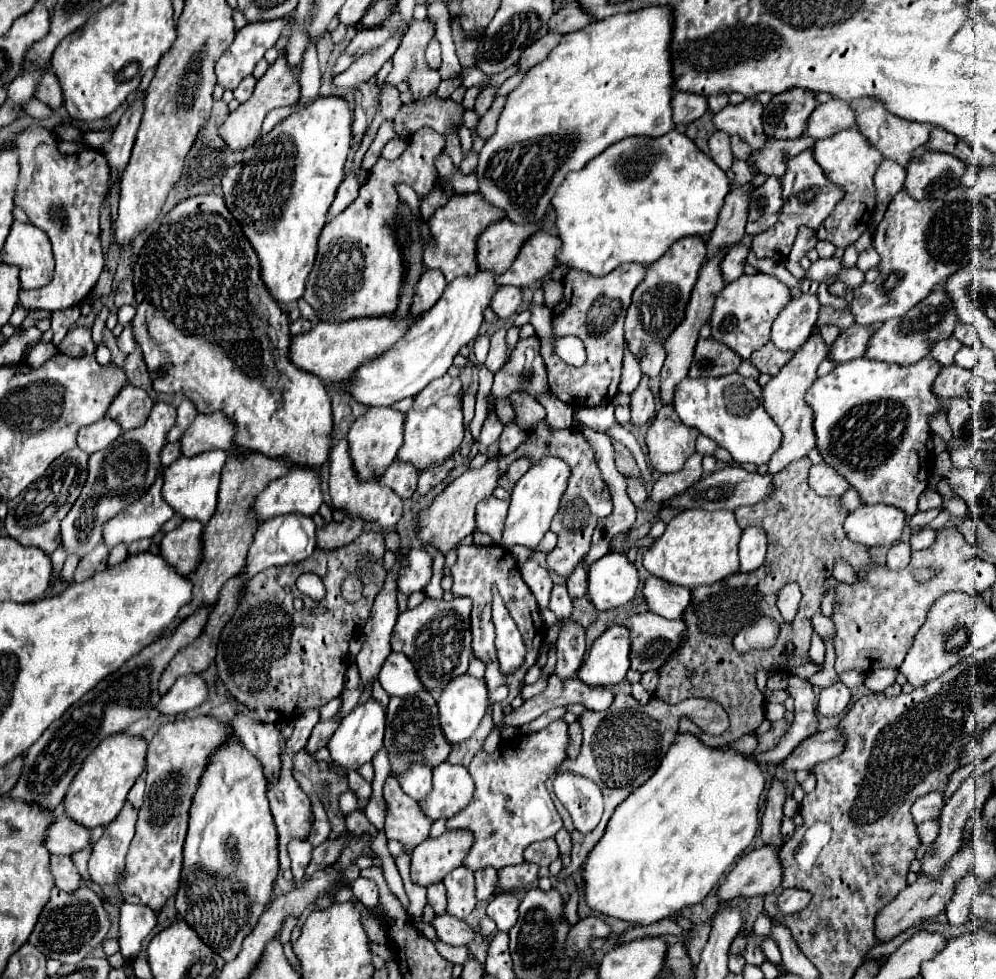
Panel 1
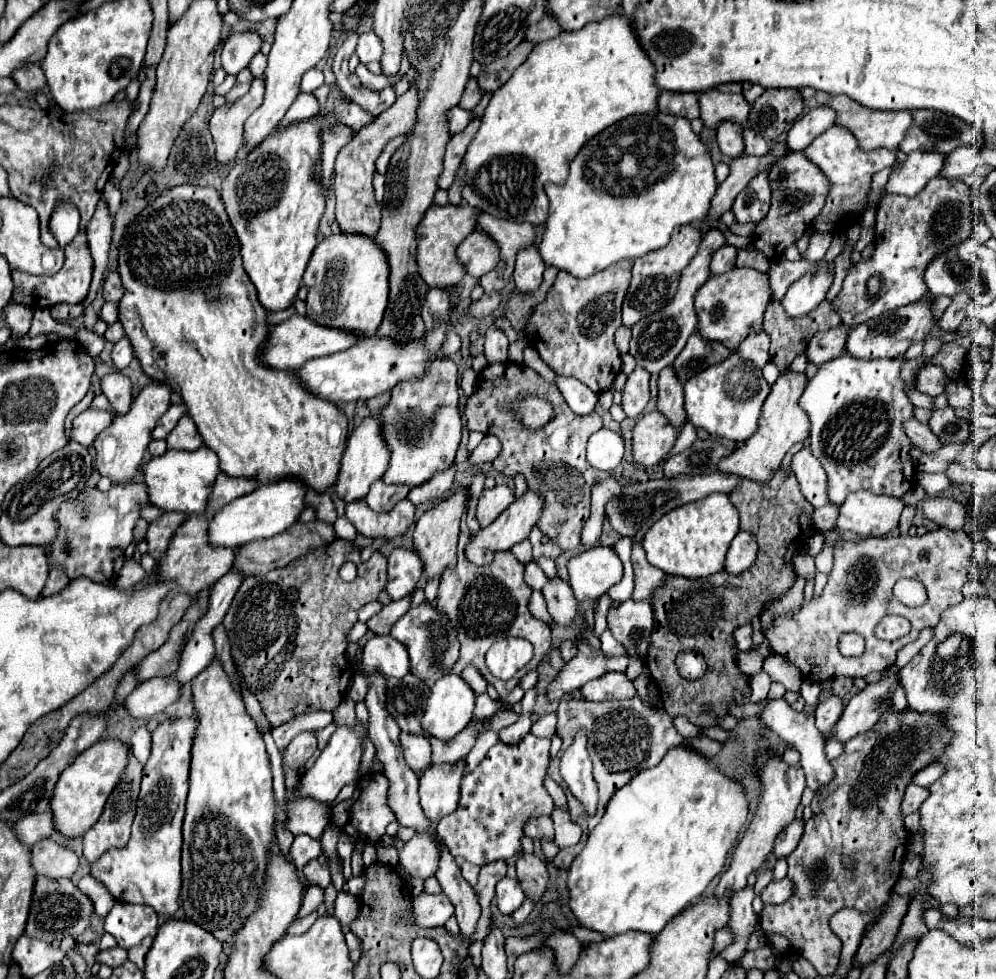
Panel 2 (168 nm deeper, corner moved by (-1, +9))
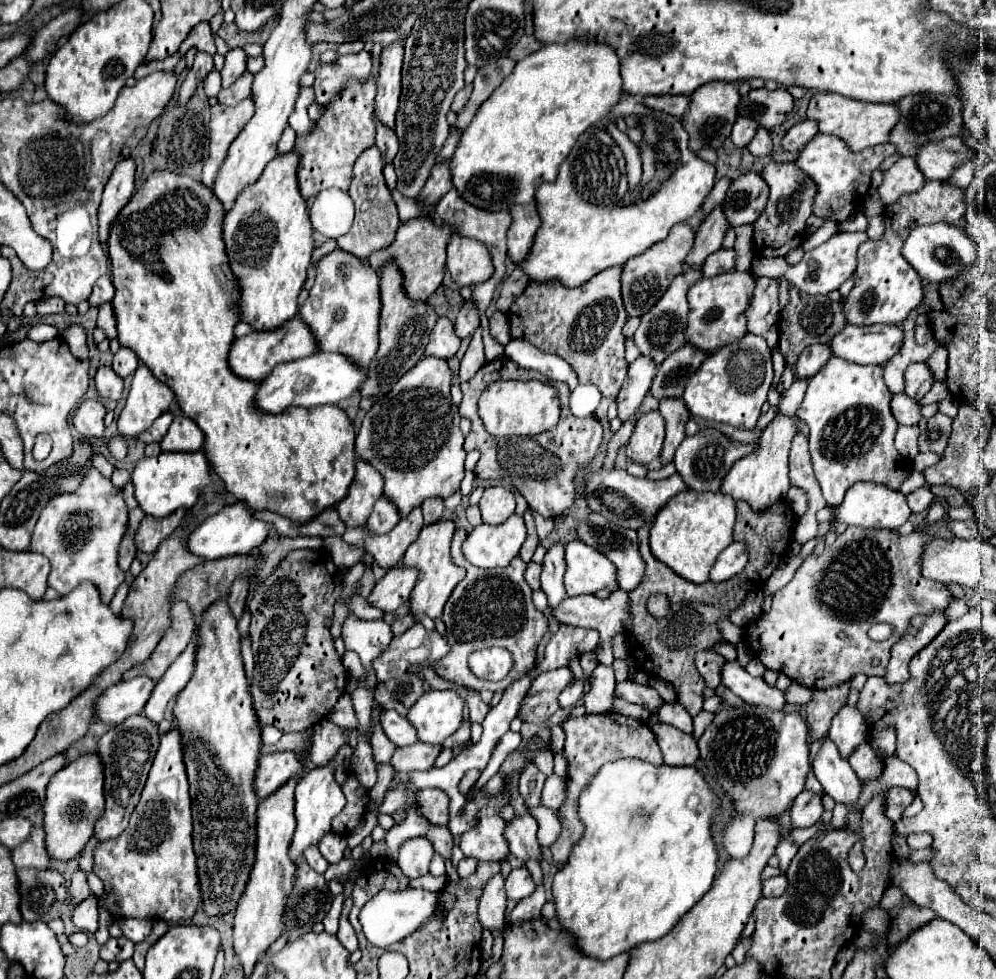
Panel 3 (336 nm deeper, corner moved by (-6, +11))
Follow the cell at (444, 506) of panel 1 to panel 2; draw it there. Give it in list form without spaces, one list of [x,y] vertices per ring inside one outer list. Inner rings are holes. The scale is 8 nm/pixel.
[[[456,492],[450,498],[442,500],[440,504],[436,504],[434,508],[426,510],[414,528],[414,552],[420,556],[422,566],[424,566],[424,574],[426,580],[434,580],[434,578],[442,578],[442,574],[450,568],[456,566],[456,542],[458,542],[458,534],[460,534],[460,518],[462,512],[468,506],[468,492]]]

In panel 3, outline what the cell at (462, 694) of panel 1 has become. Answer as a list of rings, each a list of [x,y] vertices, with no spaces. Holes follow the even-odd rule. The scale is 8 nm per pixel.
[[[455,688],[429,690],[409,710],[407,720],[417,728],[421,742],[441,744],[463,722],[465,702]]]

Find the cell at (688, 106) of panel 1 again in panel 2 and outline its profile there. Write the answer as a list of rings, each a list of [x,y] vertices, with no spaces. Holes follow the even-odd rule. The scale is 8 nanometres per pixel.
[[[660,92],[658,96],[658,110],[664,114],[680,116],[686,120],[694,120],[700,116],[700,106],[698,106],[698,94],[674,94],[674,92]]]

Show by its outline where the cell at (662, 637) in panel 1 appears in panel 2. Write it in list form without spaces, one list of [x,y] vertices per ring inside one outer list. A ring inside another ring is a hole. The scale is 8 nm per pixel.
[[[648,600],[620,602],[608,610],[606,620],[614,638],[628,648],[628,656],[644,656],[654,624]]]

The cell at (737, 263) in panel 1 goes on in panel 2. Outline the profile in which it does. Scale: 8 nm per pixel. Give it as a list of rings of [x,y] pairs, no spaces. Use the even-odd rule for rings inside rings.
[[[724,244],[722,248],[714,252],[712,262],[710,262],[710,272],[712,274],[728,272],[728,268],[734,268],[734,264],[736,264],[736,248],[730,244]]]

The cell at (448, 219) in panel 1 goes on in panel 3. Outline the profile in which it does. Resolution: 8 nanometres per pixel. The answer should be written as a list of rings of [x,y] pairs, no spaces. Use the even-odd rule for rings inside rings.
[[[417,216],[409,222],[403,222],[397,230],[395,242],[385,248],[379,250],[377,254],[369,256],[369,264],[379,270],[387,260],[397,260],[397,266],[401,268],[403,276],[405,276],[405,292],[409,298],[413,300],[427,300],[429,294],[433,294],[445,276],[445,254],[447,254],[447,244],[449,238],[453,236],[453,230],[449,230],[449,226],[437,226],[437,222],[433,222],[431,216]]]

